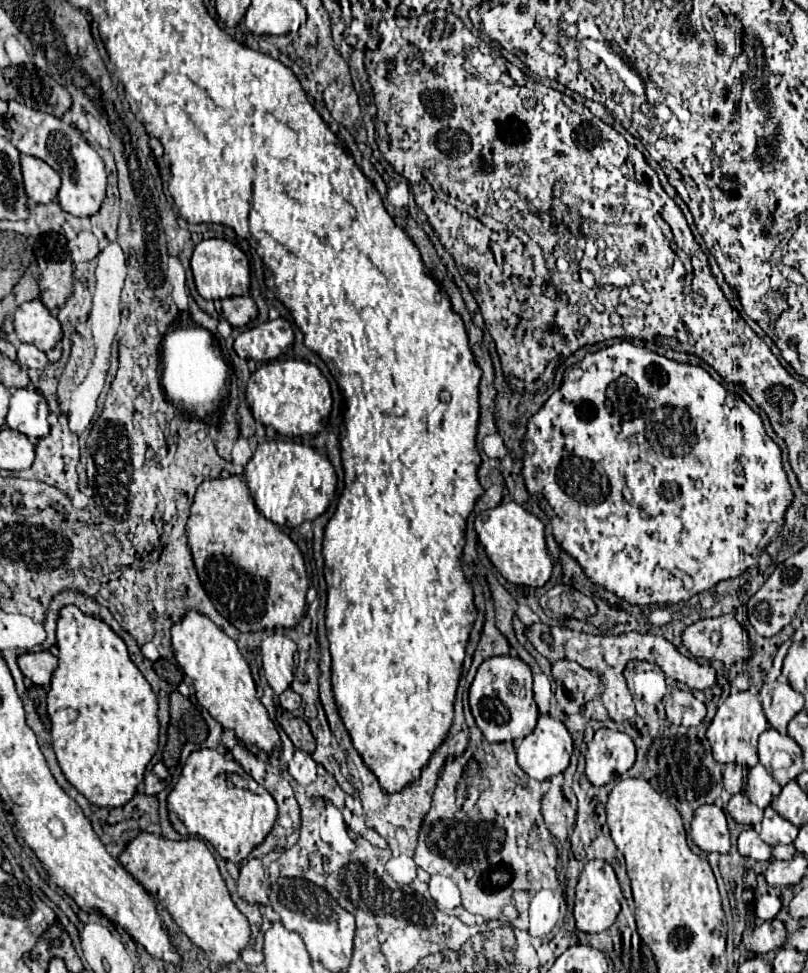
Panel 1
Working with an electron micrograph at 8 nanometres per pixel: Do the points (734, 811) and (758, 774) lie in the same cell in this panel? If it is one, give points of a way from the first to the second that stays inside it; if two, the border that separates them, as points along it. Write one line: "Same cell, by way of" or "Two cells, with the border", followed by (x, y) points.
Two cells, with the border (743, 790), (744, 793), (748, 796), (748, 799), (752, 803), (755, 803), (756, 807), (759, 807), (761, 810), (764, 811)

